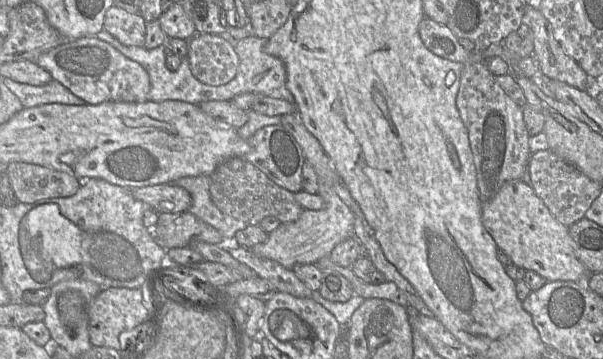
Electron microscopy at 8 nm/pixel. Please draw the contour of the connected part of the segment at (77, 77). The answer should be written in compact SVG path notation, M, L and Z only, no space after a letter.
M96 36L65 40L42 53L36 64L47 70L53 80L64 85L86 104L96 105L105 101L145 102L150 91L148 72L138 62L127 58Z

